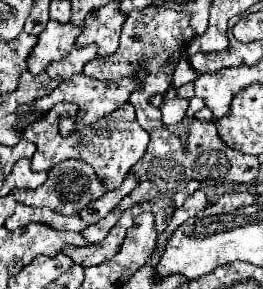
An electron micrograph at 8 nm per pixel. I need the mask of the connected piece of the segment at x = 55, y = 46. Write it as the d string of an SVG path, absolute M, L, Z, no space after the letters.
M49 21L45 31L39 35L39 43L33 47L31 55L27 57L29 71L33 75L39 75L47 69L49 63L63 61L63 57L67 57L67 51L73 49L79 33L81 33L81 27Z

